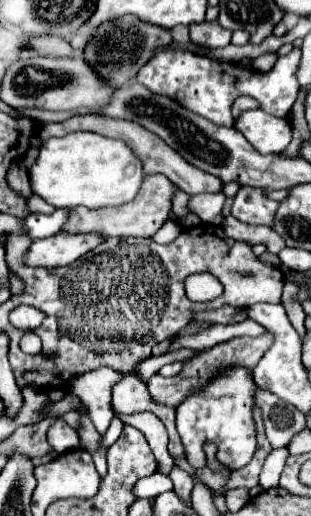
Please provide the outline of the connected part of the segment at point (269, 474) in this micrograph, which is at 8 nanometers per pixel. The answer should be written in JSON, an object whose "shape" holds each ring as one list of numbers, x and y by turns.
{"shape":[[285,447,271,451,271,455,267,457,267,461,263,465,261,477,259,477,261,479,259,485,263,489,271,489,271,487,277,487,279,485,279,475,281,475,281,469,283,469,287,457,289,457,289,451]]}

